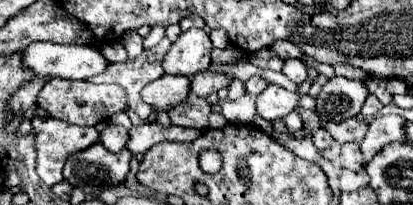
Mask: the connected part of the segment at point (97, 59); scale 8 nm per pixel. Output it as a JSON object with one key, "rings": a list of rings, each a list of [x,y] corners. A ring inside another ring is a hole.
{"rings":[[[35,43],[25,49],[23,63],[39,77],[87,79],[107,69],[105,55],[91,45]]]}

